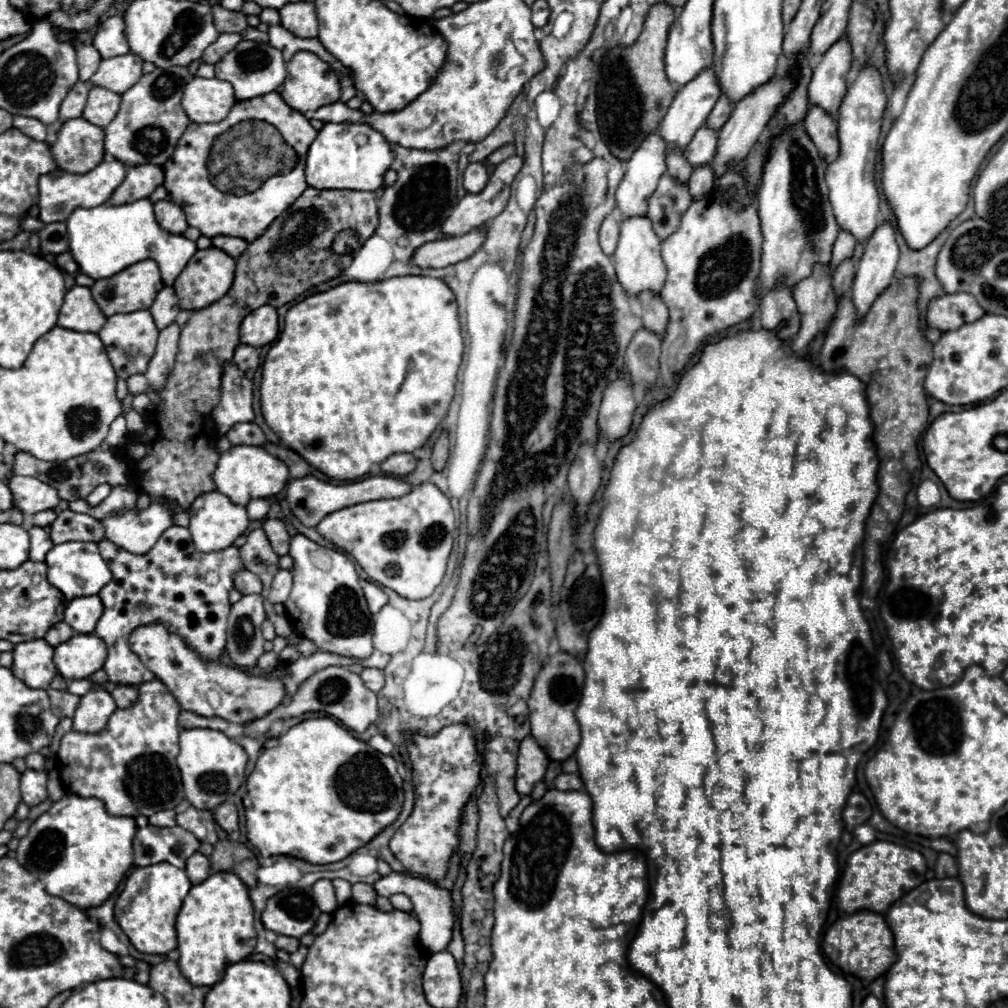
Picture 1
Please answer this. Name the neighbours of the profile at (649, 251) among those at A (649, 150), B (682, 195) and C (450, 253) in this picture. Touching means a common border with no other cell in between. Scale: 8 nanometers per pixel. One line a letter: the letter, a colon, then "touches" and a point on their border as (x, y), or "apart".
A: touches (633, 217)
B: touches (652, 228)
C: apart

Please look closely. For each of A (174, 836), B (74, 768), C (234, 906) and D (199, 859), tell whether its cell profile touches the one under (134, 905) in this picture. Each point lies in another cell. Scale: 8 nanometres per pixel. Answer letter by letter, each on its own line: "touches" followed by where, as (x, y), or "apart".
A: touches (160, 863)
B: apart
C: touches (177, 916)
D: touches (188, 877)

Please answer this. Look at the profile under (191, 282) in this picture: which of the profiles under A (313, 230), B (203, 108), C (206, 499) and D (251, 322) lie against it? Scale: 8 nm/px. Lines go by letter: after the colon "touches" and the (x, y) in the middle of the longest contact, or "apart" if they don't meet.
A: touches (220, 297)
B: apart
C: apart
D: apart

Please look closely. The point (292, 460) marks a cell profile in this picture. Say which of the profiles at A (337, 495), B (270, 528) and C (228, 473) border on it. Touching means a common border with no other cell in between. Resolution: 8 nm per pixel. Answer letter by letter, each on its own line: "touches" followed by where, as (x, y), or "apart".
A: touches (301, 476)
B: apart
C: touches (279, 459)

